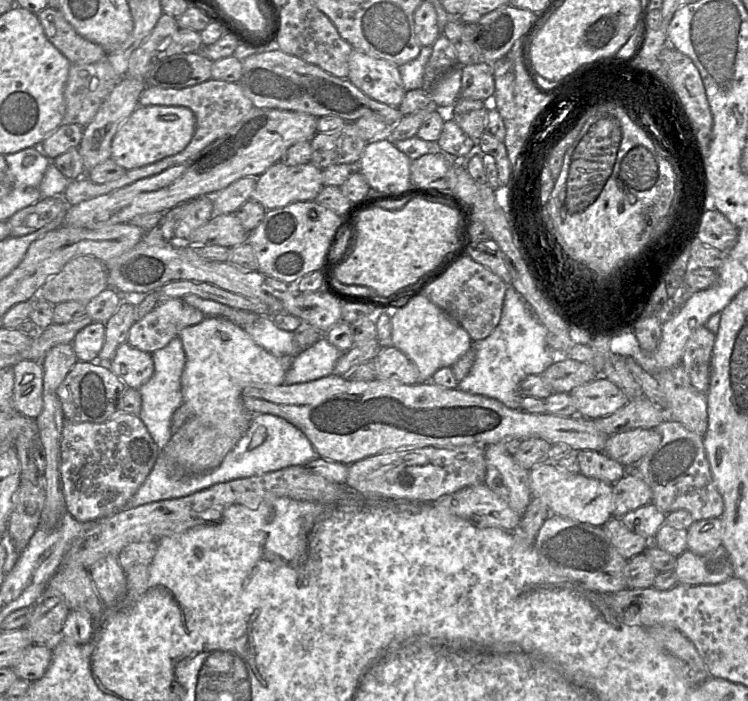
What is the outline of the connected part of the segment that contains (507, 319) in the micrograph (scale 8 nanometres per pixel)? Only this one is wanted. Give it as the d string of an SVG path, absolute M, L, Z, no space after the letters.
M512 286L507 288L499 324L487 338L473 341L473 347L476 360L457 388L495 399L515 410L520 409L524 397L519 392L519 383L529 375L541 375L557 357L546 341L545 328L530 314Z

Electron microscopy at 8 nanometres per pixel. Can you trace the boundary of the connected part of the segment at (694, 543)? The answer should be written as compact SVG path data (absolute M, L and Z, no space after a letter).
M721 517L695 521L687 530L687 547L699 555L710 553L722 544Z

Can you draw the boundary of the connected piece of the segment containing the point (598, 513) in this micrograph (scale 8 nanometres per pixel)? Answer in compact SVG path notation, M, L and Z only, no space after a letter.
M546 462L529 471L533 497L546 502L551 514L593 526L603 526L614 516L613 485L588 478L581 473L572 474L558 469L555 463Z

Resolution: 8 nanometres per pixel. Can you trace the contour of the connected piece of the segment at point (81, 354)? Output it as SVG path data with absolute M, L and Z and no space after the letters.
M93 322L80 330L72 342L78 361L98 362L105 340L105 323Z

